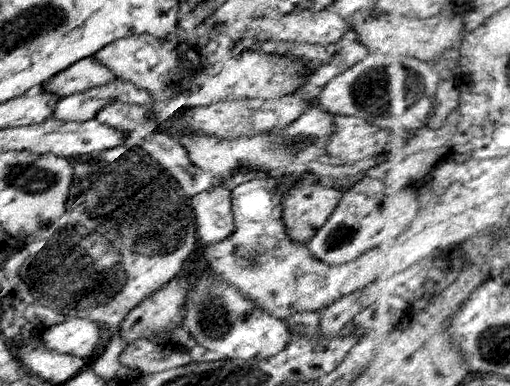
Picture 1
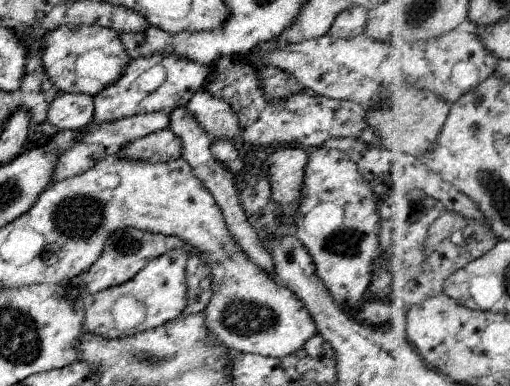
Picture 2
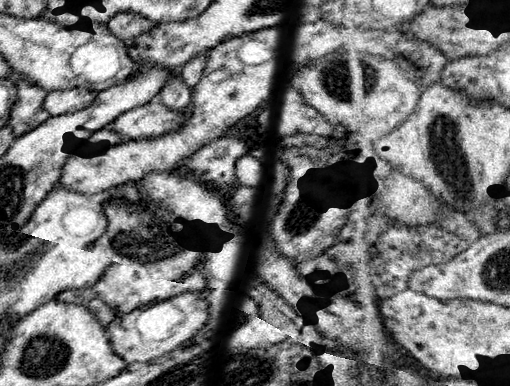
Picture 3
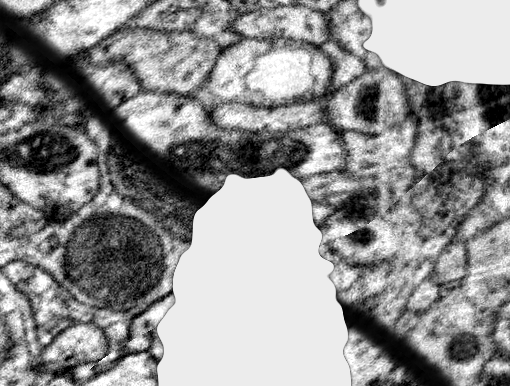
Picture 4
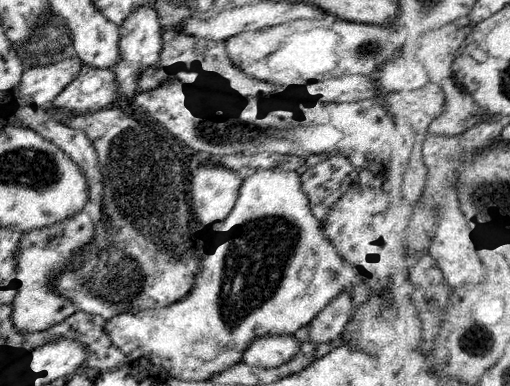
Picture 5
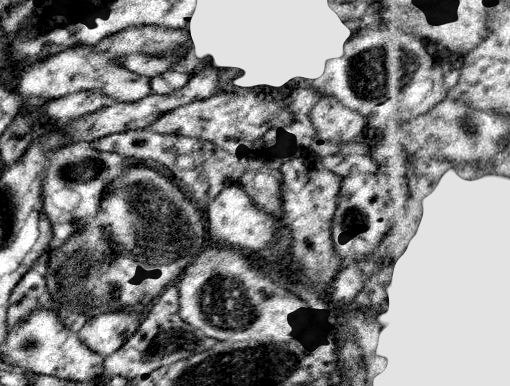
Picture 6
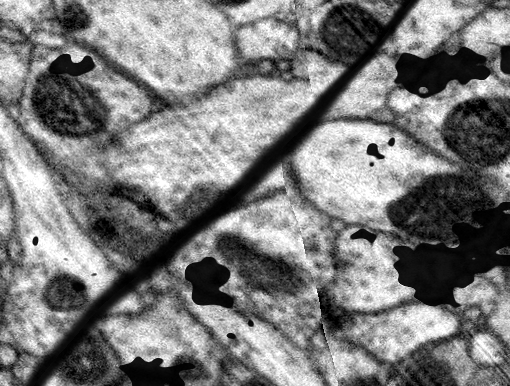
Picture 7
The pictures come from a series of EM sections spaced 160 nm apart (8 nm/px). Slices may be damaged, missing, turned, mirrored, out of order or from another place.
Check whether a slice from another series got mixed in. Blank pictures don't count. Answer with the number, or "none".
7

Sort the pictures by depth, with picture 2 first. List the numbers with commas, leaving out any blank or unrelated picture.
2, 3, 6, 1, 4, 5

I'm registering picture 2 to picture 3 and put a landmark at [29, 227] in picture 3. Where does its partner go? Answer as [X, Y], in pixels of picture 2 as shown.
[32, 234]

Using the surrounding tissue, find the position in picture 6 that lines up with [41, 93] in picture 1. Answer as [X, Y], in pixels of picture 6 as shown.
[55, 83]

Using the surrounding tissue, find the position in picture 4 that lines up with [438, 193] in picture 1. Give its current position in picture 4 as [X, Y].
[448, 205]

